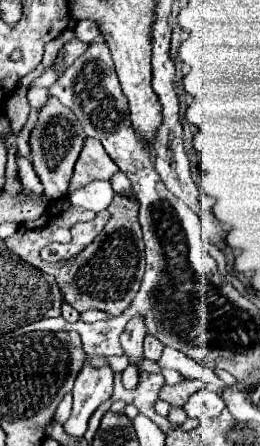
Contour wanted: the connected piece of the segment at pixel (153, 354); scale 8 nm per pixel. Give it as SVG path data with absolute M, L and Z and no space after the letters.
M146 335L146 339L144 339L144 357L146 357L146 359L158 361L160 355L162 355L162 349L164 349L164 345L162 345L156 337Z

